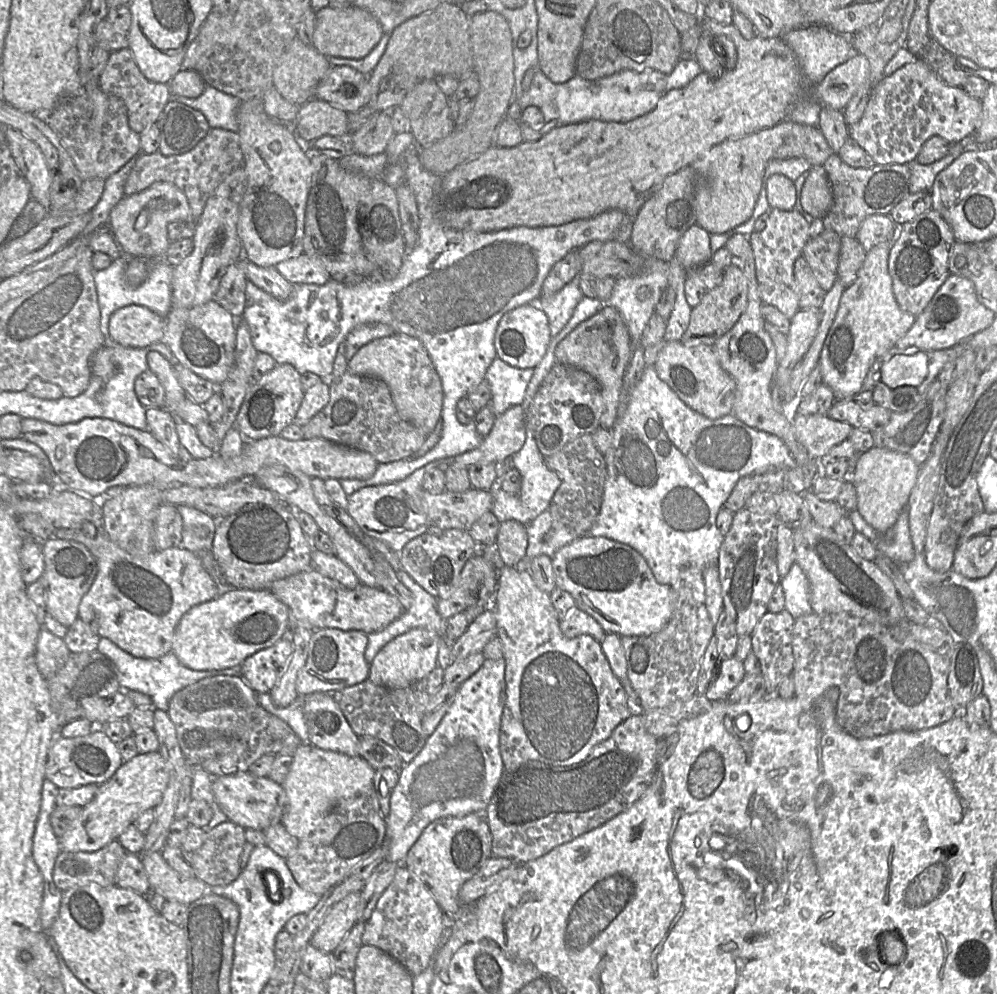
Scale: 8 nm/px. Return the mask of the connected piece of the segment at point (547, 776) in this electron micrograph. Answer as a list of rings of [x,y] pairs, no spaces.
[[[631,713],[630,716],[628,716],[620,725],[618,725],[618,727],[614,729],[612,734],[606,740],[600,742],[592,749],[586,759],[575,765],[555,766],[540,761],[530,761],[520,765],[514,770],[505,770],[495,788],[486,810],[484,811],[484,816],[492,835],[491,856],[509,858],[518,864],[526,863],[530,860],[543,856],[553,848],[563,843],[569,842],[580,835],[597,828],[616,815],[627,810],[646,792],[652,783],[658,765],[660,747],[661,740],[651,735],[646,730],[642,715]]]

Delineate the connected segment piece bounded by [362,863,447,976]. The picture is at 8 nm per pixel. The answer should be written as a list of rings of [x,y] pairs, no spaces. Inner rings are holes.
[[[401,863],[365,924],[362,943],[383,950],[415,976],[433,963],[446,924],[445,914],[429,888]]]

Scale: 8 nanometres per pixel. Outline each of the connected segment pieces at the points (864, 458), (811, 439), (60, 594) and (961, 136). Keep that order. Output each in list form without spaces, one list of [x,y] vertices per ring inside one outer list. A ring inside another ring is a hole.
[[[872,447],[857,455],[846,481],[851,481],[856,489],[857,510],[879,533],[889,531],[906,507],[919,469],[920,465],[910,456],[887,448]]]
[[[792,414],[797,440],[804,445],[809,455],[819,460],[830,449],[847,440],[854,429],[849,423],[832,419],[829,415]]]
[[[50,538],[42,543],[44,572],[41,577],[45,589],[46,613],[65,627],[78,619],[78,608],[83,596],[91,588],[97,575],[97,563],[83,544]]]
[[[919,59],[882,78],[872,91],[862,118],[849,128],[849,135],[871,156],[876,165],[909,164],[915,161],[925,141],[933,136],[952,144],[968,142],[978,127],[981,115],[981,100],[971,97],[960,87],[947,85],[923,59]]]

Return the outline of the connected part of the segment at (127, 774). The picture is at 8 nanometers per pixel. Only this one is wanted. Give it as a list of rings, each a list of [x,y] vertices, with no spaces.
[[[159,751],[137,754],[124,761],[109,780],[99,785],[93,800],[82,808],[71,828],[59,838],[61,851],[93,852],[117,840],[142,812],[154,809],[161,802],[168,781],[168,771]]]

